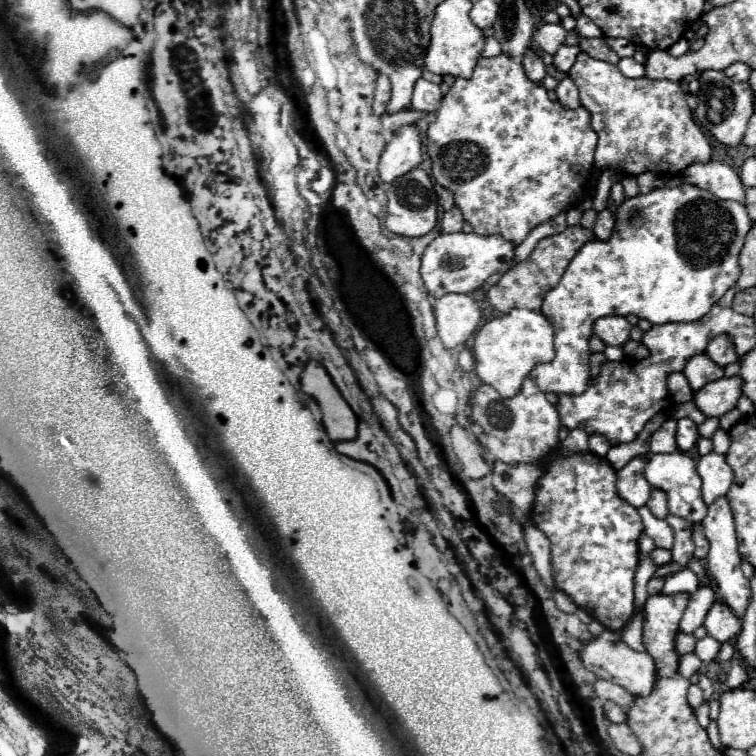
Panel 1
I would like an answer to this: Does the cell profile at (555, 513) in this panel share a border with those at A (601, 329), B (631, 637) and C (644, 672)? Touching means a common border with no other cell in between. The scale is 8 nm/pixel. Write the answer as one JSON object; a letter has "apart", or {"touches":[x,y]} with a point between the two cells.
{"A":"apart","B":{"touches":[628,621]},"C":{"touches":[612,630]}}

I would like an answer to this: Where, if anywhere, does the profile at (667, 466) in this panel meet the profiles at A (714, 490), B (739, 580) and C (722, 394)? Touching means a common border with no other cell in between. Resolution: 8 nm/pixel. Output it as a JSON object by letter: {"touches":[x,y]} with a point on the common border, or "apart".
{"A":{"touches":[701,483]},"B":{"touches":[705,514]},"C":"apart"}

